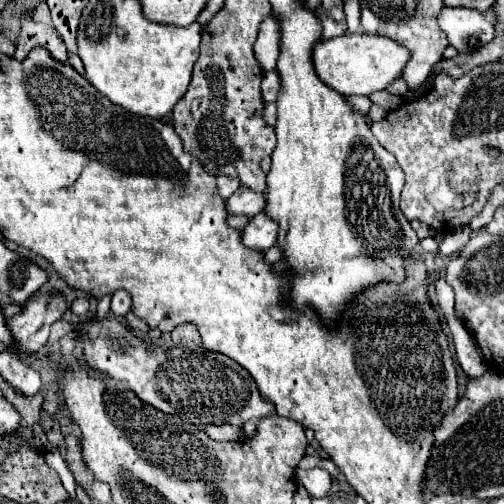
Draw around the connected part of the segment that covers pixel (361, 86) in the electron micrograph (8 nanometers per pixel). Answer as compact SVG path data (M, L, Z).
M344 34L338 38L322 40L314 46L314 68L318 78L326 86L336 88L344 96L372 94L376 90L386 90L404 70L408 62L408 48L396 44L392 38L380 34Z

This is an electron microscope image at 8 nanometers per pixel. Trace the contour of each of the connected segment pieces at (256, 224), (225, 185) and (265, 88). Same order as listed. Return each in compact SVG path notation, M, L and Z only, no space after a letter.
M260 212L242 230L242 240L248 248L256 248L256 250L264 252L270 246L274 246L276 232L278 232L276 224L272 224L272 220L268 220L268 216L264 216L264 212Z
M218 176L218 190L224 200L228 200L228 196L232 196L240 186L240 180L232 180L230 176Z
M276 70L266 72L264 74L264 80L262 80L262 96L264 96L264 102L274 102L276 96L278 96L278 90L280 90L280 78L278 78Z

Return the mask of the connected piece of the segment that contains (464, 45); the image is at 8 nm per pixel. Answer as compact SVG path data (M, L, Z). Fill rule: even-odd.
M444 8L438 26L458 52L472 52L494 38L494 26L482 12L472 8Z

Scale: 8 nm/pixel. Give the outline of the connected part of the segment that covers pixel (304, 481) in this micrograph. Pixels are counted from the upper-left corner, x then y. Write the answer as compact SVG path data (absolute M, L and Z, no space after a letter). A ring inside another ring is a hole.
M312 468L312 470L298 470L296 472L298 484L302 484L312 498L322 498L330 490L330 474L322 468Z

